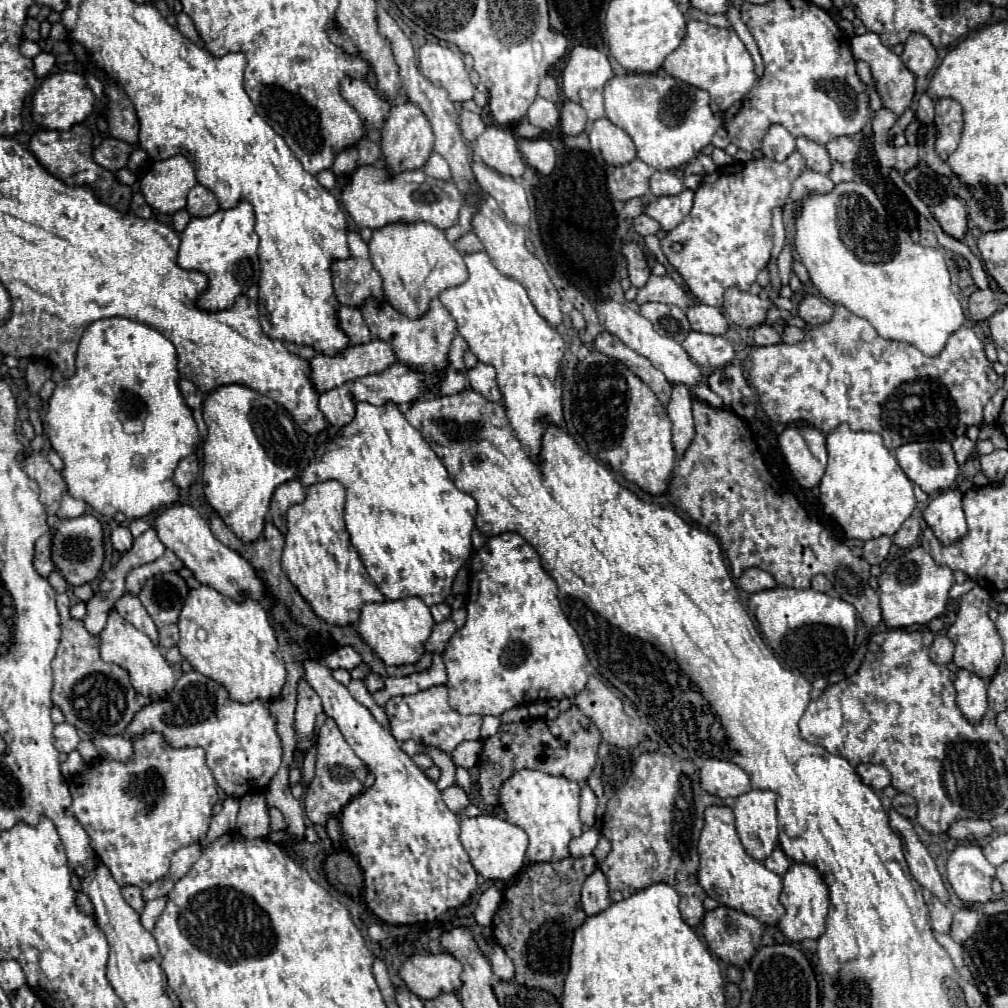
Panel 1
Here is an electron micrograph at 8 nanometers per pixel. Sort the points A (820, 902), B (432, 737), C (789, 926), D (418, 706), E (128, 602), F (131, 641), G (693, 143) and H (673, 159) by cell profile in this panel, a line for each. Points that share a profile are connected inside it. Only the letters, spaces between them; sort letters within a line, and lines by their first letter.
A C
B D
E
F
G H

